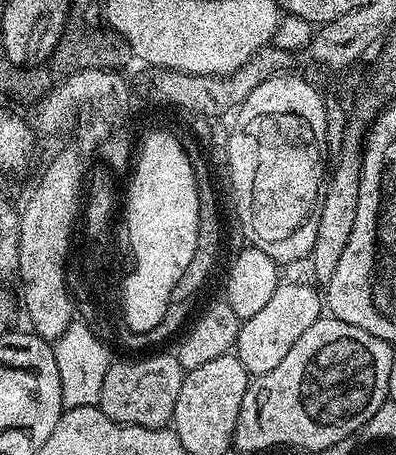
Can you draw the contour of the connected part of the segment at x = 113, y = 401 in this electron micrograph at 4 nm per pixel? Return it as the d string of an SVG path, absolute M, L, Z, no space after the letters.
M162 352L134 356L131 362L111 361L97 402L97 407L104 412L104 416L123 426L143 426L149 430L165 427L173 419L184 371L173 353L158 353Z

